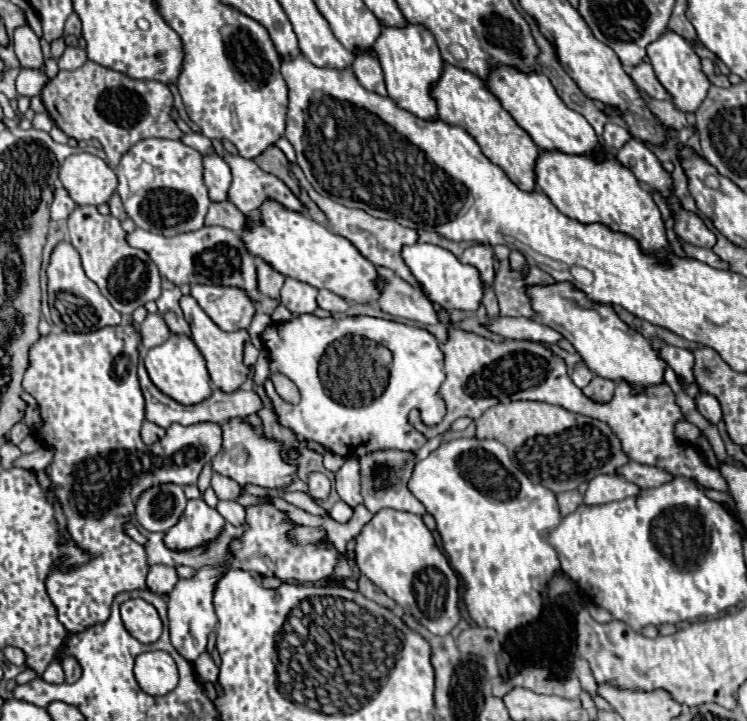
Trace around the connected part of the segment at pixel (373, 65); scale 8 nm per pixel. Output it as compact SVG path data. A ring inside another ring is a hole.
M365 50L365 52L357 54L351 66L353 66L355 76L359 78L361 86L365 86L371 92L387 96L385 82L383 82L383 70L379 66L379 60L371 54L371 50Z

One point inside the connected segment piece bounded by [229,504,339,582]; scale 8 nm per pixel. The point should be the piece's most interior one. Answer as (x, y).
(264, 547)

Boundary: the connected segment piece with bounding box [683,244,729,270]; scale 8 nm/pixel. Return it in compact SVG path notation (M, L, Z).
M683 244L683 250L687 256L695 258L695 260L701 260L713 268L721 268L721 270L729 270L729 264L725 260L721 260L713 250L709 248L697 248L697 246L691 246L691 244Z

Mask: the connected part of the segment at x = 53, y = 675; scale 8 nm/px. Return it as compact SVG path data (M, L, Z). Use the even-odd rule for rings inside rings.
M55 658L55 660L49 664L49 668L43 672L41 678L47 680L47 682L53 682L53 684L61 684L61 682L65 682L63 668L59 666L59 658Z

